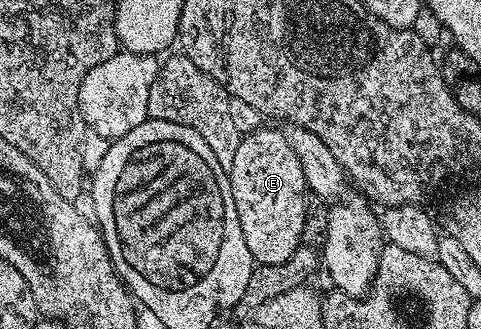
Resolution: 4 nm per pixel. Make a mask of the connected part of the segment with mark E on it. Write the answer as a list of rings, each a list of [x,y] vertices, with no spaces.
[[[261,128],[241,137],[238,152],[234,152],[234,164],[230,164],[228,183],[234,196],[234,208],[238,212],[238,224],[242,224],[242,236],[246,236],[246,248],[257,266],[283,264],[290,260],[301,246],[302,224],[306,224],[306,212],[310,205],[310,195],[306,176],[302,174],[302,163],[290,148],[288,135],[283,129],[267,130]]]

